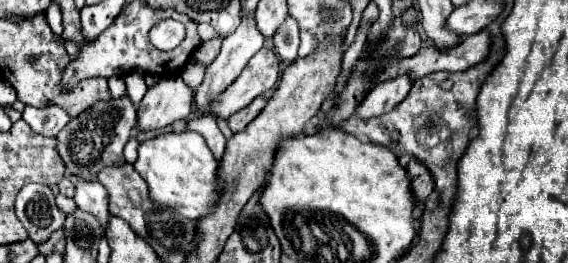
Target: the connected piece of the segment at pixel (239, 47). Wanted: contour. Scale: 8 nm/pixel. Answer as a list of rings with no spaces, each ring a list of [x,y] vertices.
[[[243,16],[241,18],[241,24],[237,26],[237,30],[227,36],[223,40],[223,46],[221,46],[221,52],[217,56],[217,60],[207,68],[205,72],[205,80],[203,84],[197,88],[197,94],[195,94],[195,102],[197,102],[197,108],[203,112],[203,114],[209,114],[209,104],[215,96],[219,96],[227,86],[231,86],[235,82],[235,78],[241,74],[241,70],[247,66],[247,62],[251,60],[251,56],[255,56],[261,48],[263,48],[263,36],[261,32],[257,30],[255,26],[255,18],[253,16]]]

